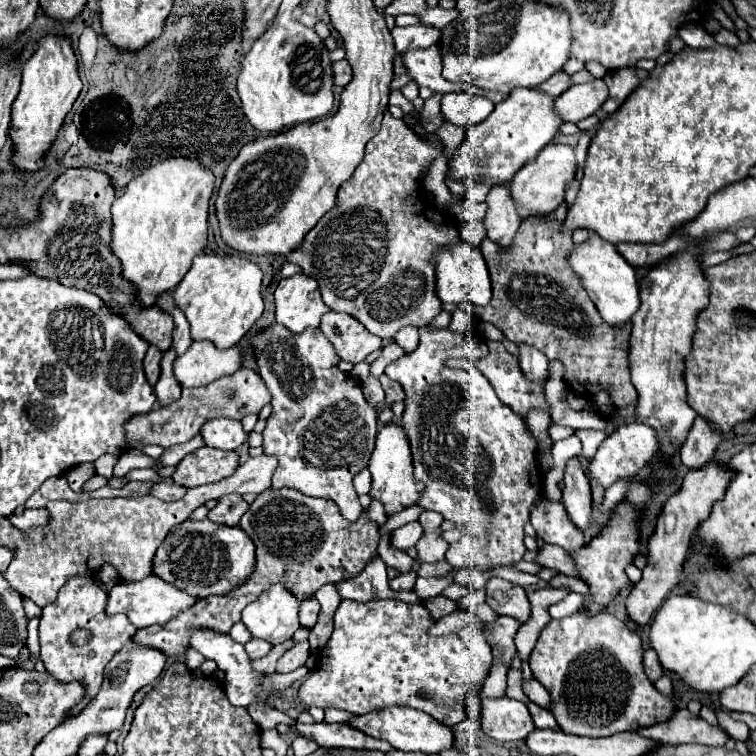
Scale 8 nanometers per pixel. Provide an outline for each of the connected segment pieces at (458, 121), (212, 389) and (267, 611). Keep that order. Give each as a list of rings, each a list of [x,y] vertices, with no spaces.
[[[466,91],[446,93],[442,97],[444,119],[466,129],[484,121],[492,113],[492,109],[494,109],[494,103],[490,99],[480,95],[470,95]]]
[[[240,367],[234,375],[220,377],[212,381],[206,387],[196,389],[182,389],[182,397],[174,401],[172,405],[152,409],[150,413],[144,413],[142,417],[132,417],[128,423],[124,423],[124,431],[128,437],[128,443],[132,447],[138,445],[178,445],[190,441],[196,433],[200,433],[202,425],[214,417],[232,417],[242,419],[248,413],[260,413],[260,409],[270,403],[270,393],[262,381],[262,377],[246,367]]]
[[[276,583],[256,601],[248,603],[242,611],[242,623],[248,627],[252,637],[270,641],[272,645],[284,643],[300,627],[298,605],[300,601],[294,593],[288,593],[284,585]]]

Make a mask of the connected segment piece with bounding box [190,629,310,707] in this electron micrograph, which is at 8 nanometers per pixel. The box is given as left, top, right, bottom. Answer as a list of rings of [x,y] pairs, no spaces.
[[[190,629],[190,645],[202,653],[206,659],[214,659],[218,663],[218,667],[226,673],[226,679],[224,679],[224,689],[226,689],[226,695],[230,699],[232,705],[236,707],[246,707],[250,705],[256,697],[262,697],[266,699],[272,691],[284,691],[292,681],[299,680],[303,675],[308,674],[310,671],[306,667],[300,667],[288,675],[280,675],[280,673],[274,673],[274,675],[262,675],[262,673],[256,673],[252,667],[250,667],[250,657],[246,655],[244,651],[244,645],[236,643],[230,639],[230,635],[226,633],[216,633],[212,629]]]

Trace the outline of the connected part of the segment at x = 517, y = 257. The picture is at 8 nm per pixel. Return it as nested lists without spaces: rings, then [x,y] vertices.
[[[550,215],[544,217],[526,217],[514,237],[514,243],[504,249],[490,239],[484,239],[480,251],[486,259],[490,279],[492,279],[492,301],[482,307],[480,317],[496,325],[510,341],[514,343],[530,343],[538,351],[542,351],[548,359],[560,359],[564,363],[564,377],[590,381],[596,383],[596,389],[606,389],[612,395],[612,401],[618,407],[626,407],[636,403],[638,393],[630,381],[630,367],[628,367],[628,347],[630,347],[630,327],[614,329],[600,321],[600,313],[592,299],[588,297],[580,277],[572,273],[568,265],[568,255],[574,249],[572,233],[562,233],[560,225],[552,223]]]

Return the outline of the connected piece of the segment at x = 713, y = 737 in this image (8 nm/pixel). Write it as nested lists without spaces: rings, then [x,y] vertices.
[[[678,709],[670,721],[640,729],[638,733],[668,745],[702,743],[702,745],[718,747],[730,739],[730,735],[724,729],[706,723],[702,717],[692,715],[688,709]]]

